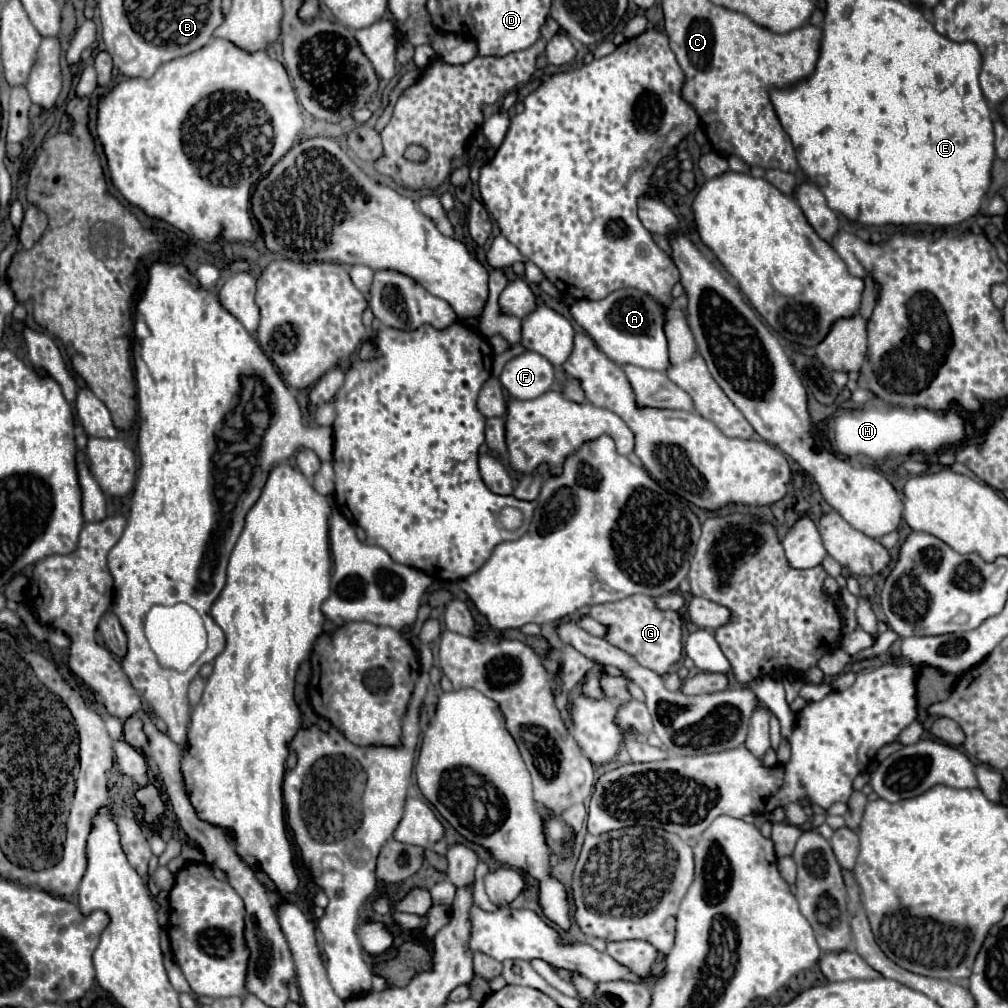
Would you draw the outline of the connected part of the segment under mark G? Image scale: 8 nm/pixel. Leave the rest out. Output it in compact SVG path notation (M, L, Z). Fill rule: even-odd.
M630 595L628 599L592 605L592 619L602 623L608 631L604 639L622 651L628 651L642 667L656 671L656 675L666 675L672 665L682 657L682 619L676 611L660 611L656 601L648 595Z

